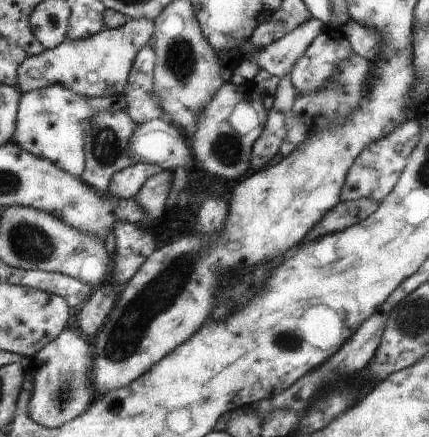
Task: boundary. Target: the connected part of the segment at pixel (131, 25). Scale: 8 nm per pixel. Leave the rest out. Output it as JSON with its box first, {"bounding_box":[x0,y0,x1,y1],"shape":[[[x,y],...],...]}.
{"bounding_box":[17,18,155,98],"shape":[[[146,18],[129,19],[119,28],[105,28],[89,38],[66,38],[52,49],[43,49],[38,55],[25,57],[18,68],[17,87],[26,93],[57,84],[89,98],[121,95],[134,58],[151,40],[154,26],[155,22]]]}

